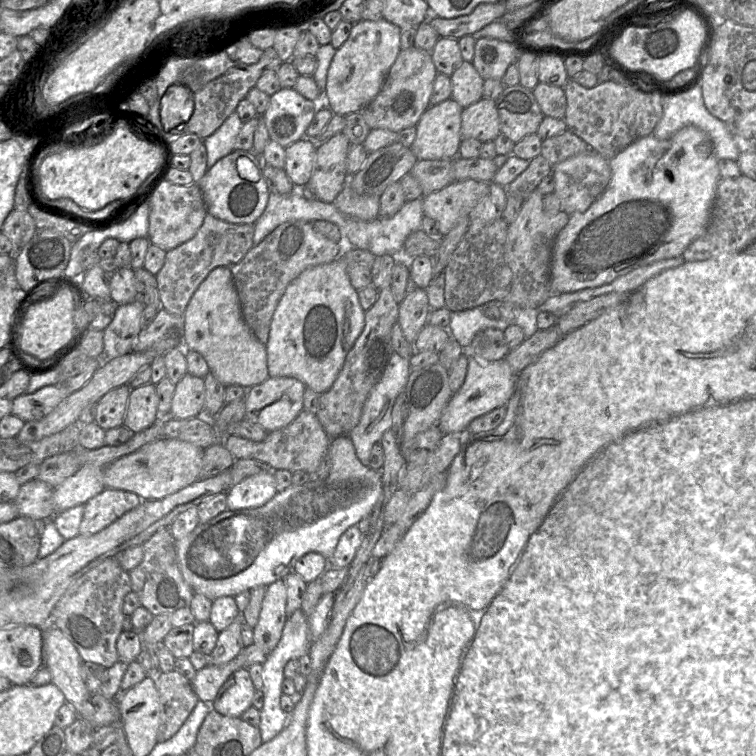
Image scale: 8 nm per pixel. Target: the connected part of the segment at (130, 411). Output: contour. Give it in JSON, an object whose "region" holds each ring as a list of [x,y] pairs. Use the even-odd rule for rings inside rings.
{"region":[[[156,384],[131,388],[123,425],[134,433],[141,432],[162,419],[158,411]]]}

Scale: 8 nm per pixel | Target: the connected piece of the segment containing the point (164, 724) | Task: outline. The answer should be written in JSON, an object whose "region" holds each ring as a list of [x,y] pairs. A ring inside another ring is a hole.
{"region":[[[176,670],[156,674],[156,687],[160,703],[160,724],[157,742],[174,736],[199,701],[192,683]]]}

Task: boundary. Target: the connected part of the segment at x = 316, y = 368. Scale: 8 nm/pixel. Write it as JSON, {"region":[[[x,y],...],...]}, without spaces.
{"region":[[[342,252],[330,263],[309,267],[286,287],[274,311],[266,343],[268,373],[271,377],[293,377],[318,394],[329,390],[339,375],[346,355],[365,325],[365,310],[347,274],[349,262],[362,262],[354,254]]]}

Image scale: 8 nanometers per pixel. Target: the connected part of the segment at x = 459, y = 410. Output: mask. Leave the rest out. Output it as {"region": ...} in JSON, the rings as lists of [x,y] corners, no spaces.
{"region":[[[464,350],[468,357],[468,369],[460,389],[452,394],[437,425],[444,433],[467,433],[469,424],[495,408],[506,406],[512,397],[517,376],[505,359],[489,362]]]}

